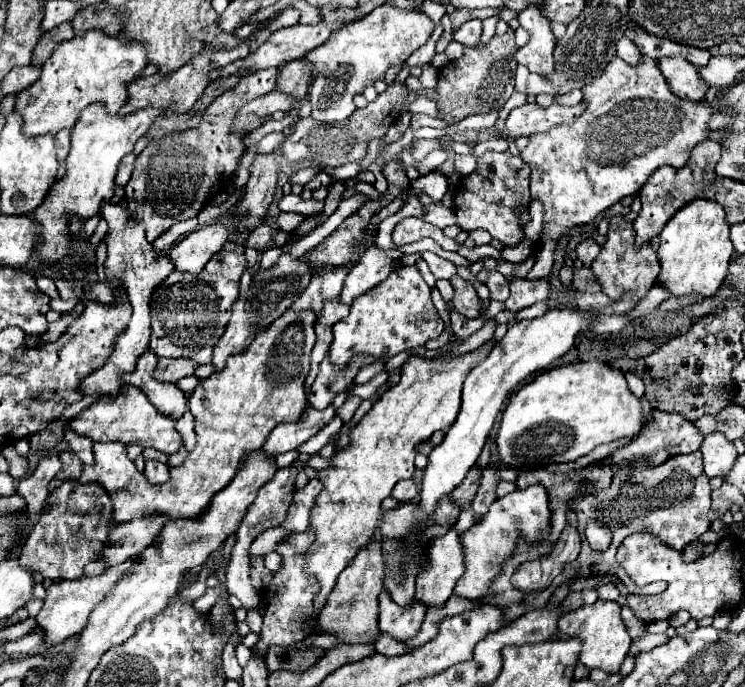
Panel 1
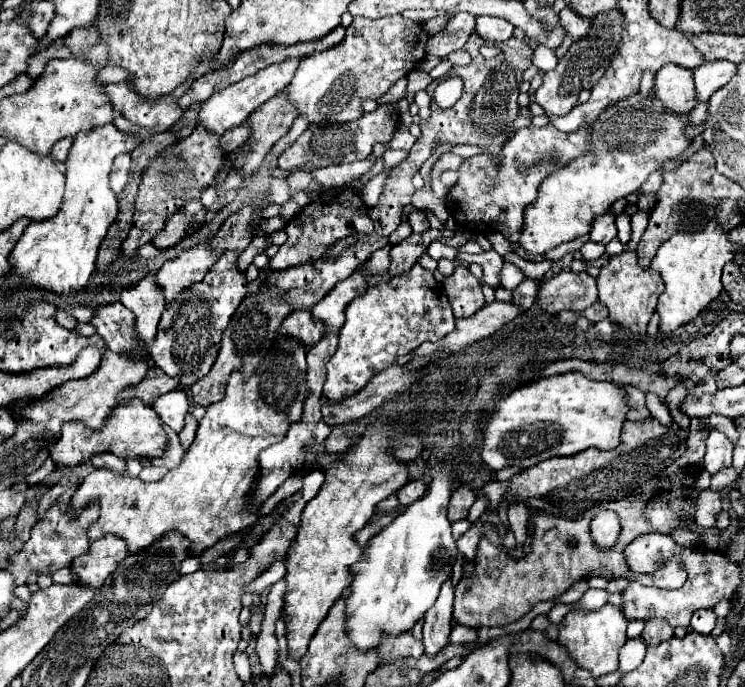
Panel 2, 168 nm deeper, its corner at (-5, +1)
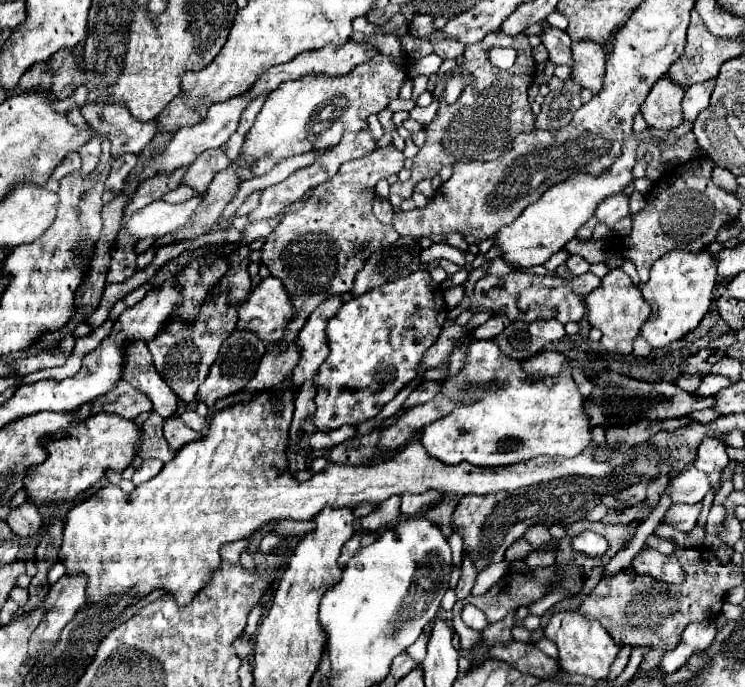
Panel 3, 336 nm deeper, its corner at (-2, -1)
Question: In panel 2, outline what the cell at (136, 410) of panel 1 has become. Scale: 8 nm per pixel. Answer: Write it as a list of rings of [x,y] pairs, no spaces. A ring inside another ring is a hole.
[[[133,399],[133,401],[129,401],[129,403],[117,405],[117,407],[111,411],[111,415],[107,417],[105,425],[103,425],[101,429],[97,429],[97,431],[85,429],[85,425],[83,425],[83,423],[77,423],[77,421],[63,425],[63,429],[61,429],[61,439],[49,449],[49,457],[53,459],[53,463],[55,463],[57,467],[75,467],[75,465],[81,465],[81,463],[89,461],[89,459],[91,459],[93,455],[97,455],[97,453],[113,453],[113,455],[117,455],[117,457],[121,457],[121,459],[153,459],[153,457],[161,457],[161,455],[163,455],[163,447],[165,447],[165,445],[167,445],[167,435],[165,435],[163,429],[161,429],[159,415],[157,415],[151,407],[147,407],[143,401]]]

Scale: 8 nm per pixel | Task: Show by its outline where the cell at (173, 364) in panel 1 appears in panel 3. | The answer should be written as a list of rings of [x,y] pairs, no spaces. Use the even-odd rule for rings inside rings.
[[[128,391],[124,395],[104,395],[92,401],[92,413],[116,413],[124,419],[134,419],[150,409],[152,403],[148,403],[148,397],[140,395],[140,391]]]

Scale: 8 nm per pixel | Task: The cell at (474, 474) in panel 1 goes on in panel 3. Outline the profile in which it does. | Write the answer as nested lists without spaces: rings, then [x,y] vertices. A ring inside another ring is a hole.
[[[450,497],[450,499],[440,501],[436,507],[428,509],[428,511],[424,513],[432,523],[436,523],[438,527],[442,527],[442,533],[444,533],[446,537],[452,535],[452,511],[454,511],[456,503],[458,503],[458,499],[456,499],[456,497]]]

